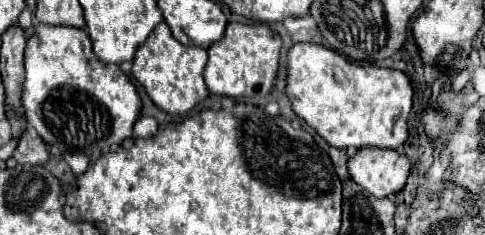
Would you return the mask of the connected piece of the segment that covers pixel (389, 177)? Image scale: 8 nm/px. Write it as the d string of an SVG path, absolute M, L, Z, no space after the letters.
M363 148L347 162L351 178L377 198L387 198L405 188L411 162L397 150Z

